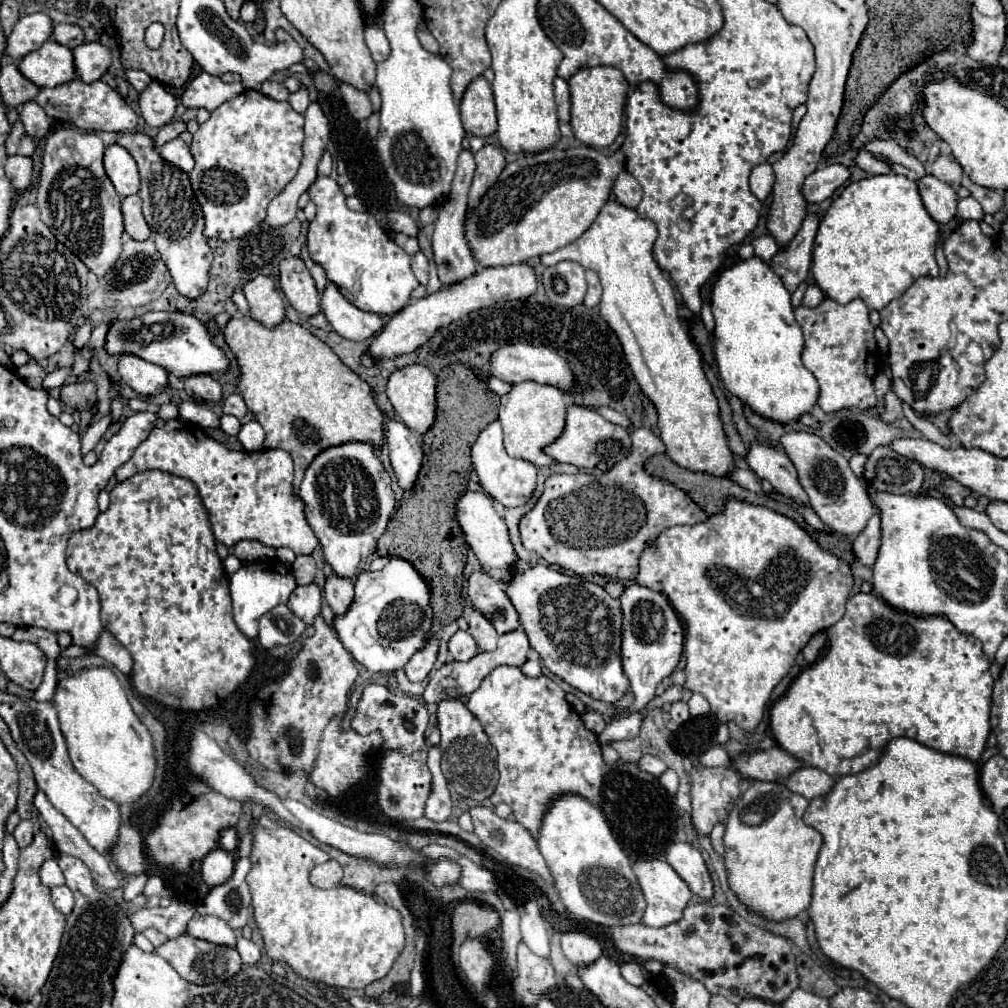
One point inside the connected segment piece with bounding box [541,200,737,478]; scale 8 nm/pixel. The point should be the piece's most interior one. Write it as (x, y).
(638, 303)

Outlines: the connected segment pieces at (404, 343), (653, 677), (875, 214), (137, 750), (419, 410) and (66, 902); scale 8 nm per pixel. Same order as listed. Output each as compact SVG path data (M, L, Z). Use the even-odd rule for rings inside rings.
M513 264L513 266L495 266L495 268L483 268L475 276L463 280L461 284L453 284L451 288L443 288L431 296L419 298L411 304L407 304L401 312L397 312L383 330L373 338L369 348L363 352L361 362L371 368L377 360L389 360L397 358L409 352L419 350L423 344L431 340L431 336L443 328L449 326L455 320L465 318L473 310L481 310L487 306L493 306L501 300L521 300L533 296L537 290L537 274L531 264Z
M631 580L625 584L625 590L619 596L619 602L621 602L621 612L623 612L621 664L623 664L625 676L629 678L631 692L635 696L635 702L629 710L617 710L617 718L623 718L623 716L629 716L633 710L645 708L655 698L657 684L665 676L669 676L679 664L685 634L683 634L681 620L675 614L665 594L653 592L645 586L639 586L635 580Z
M881 174L881 176L863 178L863 180L859 180L859 182L849 184L849 186L839 194L839 198L829 206L827 214L823 216L823 220L821 220L821 224L819 224L817 238L815 238L815 248L813 248L813 276L815 276L815 282L817 282L817 286L823 290L823 294L829 296L831 300L835 300L837 304L849 304L851 300L861 298L869 310L881 310L881 308L885 308L891 300L895 300L897 296L901 296L919 276L937 276L937 274L939 274L939 266L937 266L937 262L935 262L937 236L939 236L939 224L927 214L927 210L925 210L925 206L923 206L923 202L921 202L921 196L919 196L919 192L917 192L917 182L913 182L913 180L905 178L905 176L899 176L899 174Z
M85 668L77 676L69 670L59 670L57 690L53 706L59 716L61 732L65 730L65 742L73 766L89 780L105 798L117 804L129 804L139 800L153 782L155 758L149 730L131 710L125 690L121 688L113 670Z
M421 364L399 368L387 382L397 418L419 434L425 434L435 420L435 382L431 370Z
M67 886L51 888L51 900L53 900L53 906L65 916L69 916L69 912L73 910L73 904L75 904L73 902L73 892Z

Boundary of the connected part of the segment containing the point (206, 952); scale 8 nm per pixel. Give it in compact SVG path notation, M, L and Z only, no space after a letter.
M187 934L167 940L163 946L155 948L155 954L165 958L183 980L189 980L193 984L215 984L217 980L227 980L229 976L235 976L241 970L241 958L235 948L217 946L205 940L191 938Z

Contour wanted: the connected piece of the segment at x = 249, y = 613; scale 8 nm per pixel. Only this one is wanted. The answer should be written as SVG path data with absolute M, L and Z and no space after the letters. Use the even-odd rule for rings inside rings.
M263 560L257 564L243 564L235 574L229 576L229 590L231 590L231 600L233 600L233 618L237 628L247 636L255 638L257 636L257 624L259 618L275 608L277 604L287 604L291 592L297 588L295 576L291 566L285 566L281 562L273 560Z

